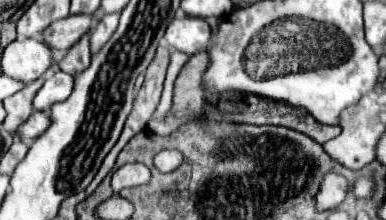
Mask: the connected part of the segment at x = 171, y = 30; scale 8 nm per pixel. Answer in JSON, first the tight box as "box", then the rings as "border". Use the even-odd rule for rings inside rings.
{"box":[164,16,210,56],"border":[[[192,16],[172,20],[166,28],[164,38],[174,50],[180,50],[192,56],[208,48],[210,24],[202,18],[192,18]]]}

